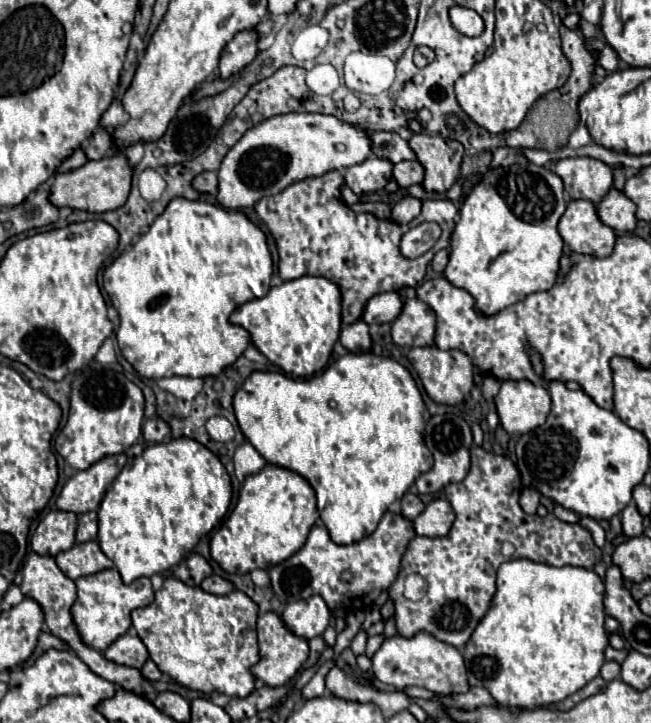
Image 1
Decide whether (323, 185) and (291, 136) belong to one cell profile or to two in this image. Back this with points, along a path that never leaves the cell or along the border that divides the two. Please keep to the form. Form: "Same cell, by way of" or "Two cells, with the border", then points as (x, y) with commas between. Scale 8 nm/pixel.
Two cells, with the border (265, 196), (274, 196), (276, 193), (287, 188), (288, 185), (293, 184), (293, 182), (304, 180), (308, 177), (322, 176), (331, 170), (344, 169)

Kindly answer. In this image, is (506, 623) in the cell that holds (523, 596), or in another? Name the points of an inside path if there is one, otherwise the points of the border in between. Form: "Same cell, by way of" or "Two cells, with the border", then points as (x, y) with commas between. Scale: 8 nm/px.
Same cell, by way of (521, 611)

